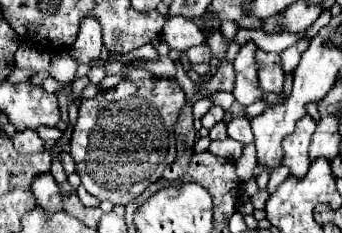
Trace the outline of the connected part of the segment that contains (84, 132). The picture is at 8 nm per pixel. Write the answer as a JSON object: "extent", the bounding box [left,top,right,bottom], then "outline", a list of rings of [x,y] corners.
{"extent":[71,79,185,205],"outline":[[[175,79],[121,81],[103,95],[83,99],[79,105],[79,123],[71,137],[71,155],[77,163],[83,187],[99,201],[111,201],[113,205],[127,205],[133,197],[143,193],[163,175],[163,169],[175,161],[173,123],[181,113],[183,103],[185,95]]]}

